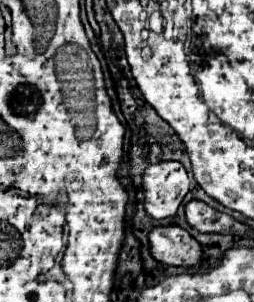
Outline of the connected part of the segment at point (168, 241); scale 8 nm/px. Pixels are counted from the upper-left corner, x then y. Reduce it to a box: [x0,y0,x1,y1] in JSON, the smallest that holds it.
[148,226,202,266]

